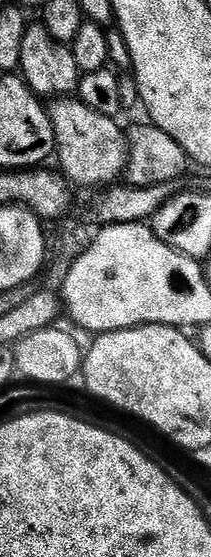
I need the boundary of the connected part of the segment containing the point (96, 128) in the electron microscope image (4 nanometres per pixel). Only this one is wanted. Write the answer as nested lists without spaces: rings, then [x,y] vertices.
[[[64,96],[50,103],[49,113],[53,132],[55,133],[55,154],[59,163],[58,169],[72,187],[99,186],[107,188],[118,183],[124,177],[127,168],[127,134],[118,125],[116,119],[101,116],[101,112],[93,112],[93,108],[85,108],[85,104],[75,96]]]

